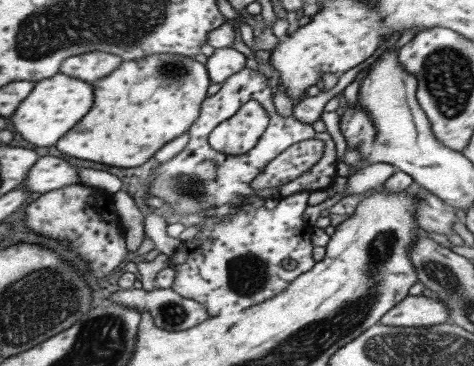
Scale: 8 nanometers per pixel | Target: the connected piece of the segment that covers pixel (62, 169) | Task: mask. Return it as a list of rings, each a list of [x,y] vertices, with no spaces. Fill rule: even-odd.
[[[40,157],[22,181],[22,187],[26,187],[26,191],[40,195],[64,185],[78,184],[78,173],[72,165],[58,157]]]

